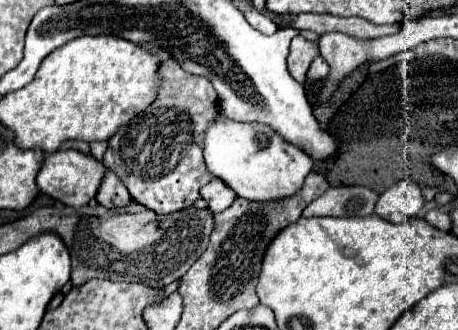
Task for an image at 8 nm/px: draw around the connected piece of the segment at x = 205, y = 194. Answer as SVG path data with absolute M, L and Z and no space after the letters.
M211 180L207 186L201 188L201 198L207 202L207 208L215 214L215 212L223 212L225 208L229 208L235 200L235 192L229 190L227 184L223 184L221 180Z

